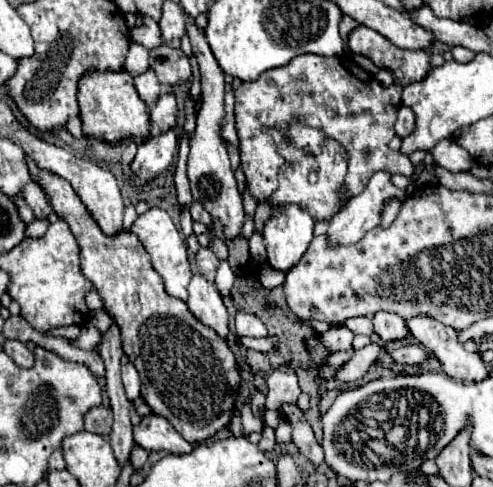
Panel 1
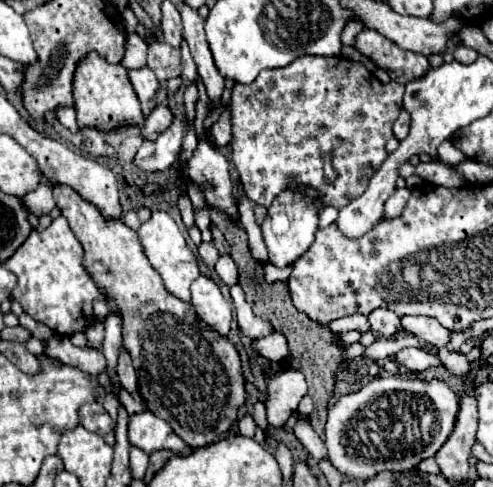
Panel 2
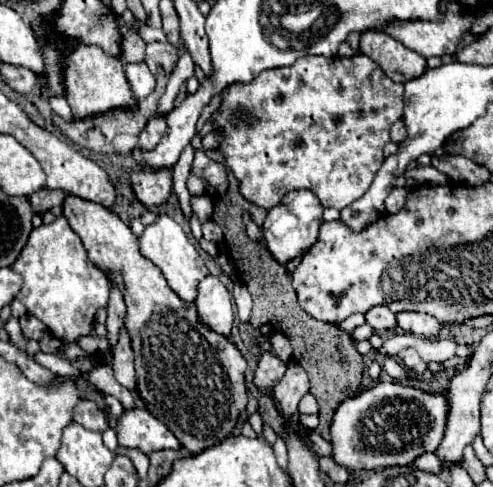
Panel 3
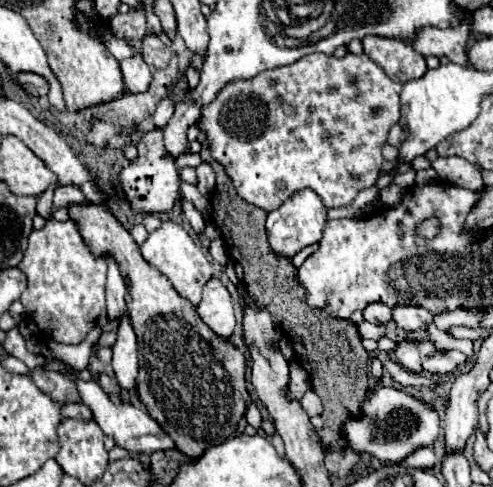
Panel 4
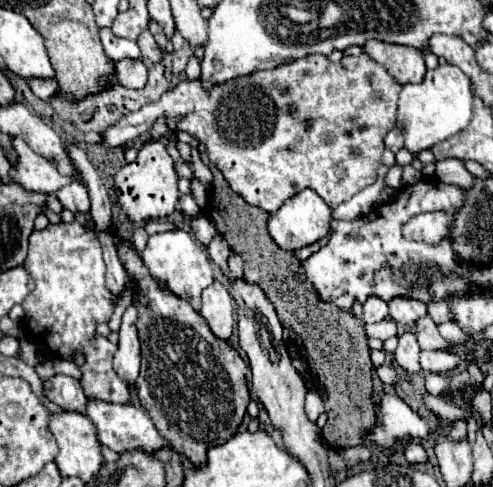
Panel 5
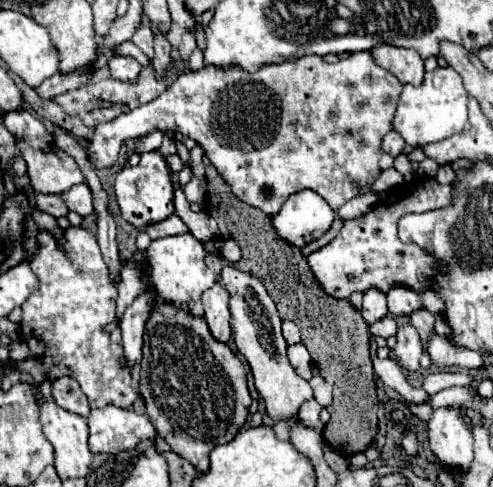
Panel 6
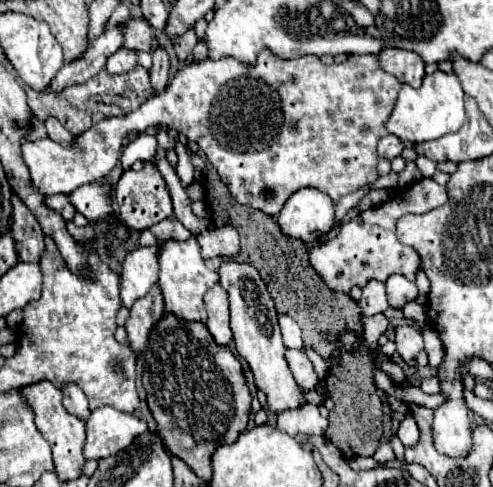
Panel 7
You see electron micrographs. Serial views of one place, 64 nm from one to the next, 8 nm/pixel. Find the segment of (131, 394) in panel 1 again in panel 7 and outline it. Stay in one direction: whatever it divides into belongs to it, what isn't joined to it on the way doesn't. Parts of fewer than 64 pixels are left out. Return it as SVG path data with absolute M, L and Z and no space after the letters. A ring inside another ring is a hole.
M158 284L150 288L146 296L136 300L136 304L130 308L130 316L126 320L126 336L132 352L140 354L148 342L148 334L152 326L160 320L164 312L164 300Z

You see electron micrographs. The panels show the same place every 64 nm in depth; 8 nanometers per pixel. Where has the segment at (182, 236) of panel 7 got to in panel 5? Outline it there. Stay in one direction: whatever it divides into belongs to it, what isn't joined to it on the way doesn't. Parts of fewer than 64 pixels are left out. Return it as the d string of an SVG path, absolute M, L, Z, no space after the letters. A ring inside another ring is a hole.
M148 220L144 228L146 228L148 234L160 234L160 232L164 232L164 230L174 230L174 228L178 228L178 226L172 224L172 222L168 222L168 220Z

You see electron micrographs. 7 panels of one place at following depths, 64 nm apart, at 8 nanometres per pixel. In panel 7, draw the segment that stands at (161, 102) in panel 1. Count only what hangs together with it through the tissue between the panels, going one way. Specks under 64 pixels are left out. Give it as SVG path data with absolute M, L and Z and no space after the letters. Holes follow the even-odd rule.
M146 160L142 170L124 170L116 184L116 202L118 202L118 216L120 220L132 228L132 230L146 230L166 218L170 218L172 212L172 200L168 186L164 182L164 176L156 168L154 160Z

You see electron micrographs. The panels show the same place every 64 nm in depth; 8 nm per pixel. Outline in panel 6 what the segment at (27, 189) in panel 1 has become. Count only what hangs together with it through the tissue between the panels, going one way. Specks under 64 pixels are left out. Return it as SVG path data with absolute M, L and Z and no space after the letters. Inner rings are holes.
M76 184L72 186L68 192L62 192L60 194L62 200L66 202L66 206L80 214L80 216L90 216L94 214L94 206L92 206L92 194L90 194L90 188L86 184Z

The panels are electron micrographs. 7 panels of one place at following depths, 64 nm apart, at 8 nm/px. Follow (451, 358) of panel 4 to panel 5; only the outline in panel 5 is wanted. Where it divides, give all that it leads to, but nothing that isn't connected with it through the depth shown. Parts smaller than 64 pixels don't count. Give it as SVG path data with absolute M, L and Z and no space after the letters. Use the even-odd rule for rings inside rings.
M422 352L420 364L424 372L440 372L446 374L462 364L462 358L458 354L446 354L446 352Z

